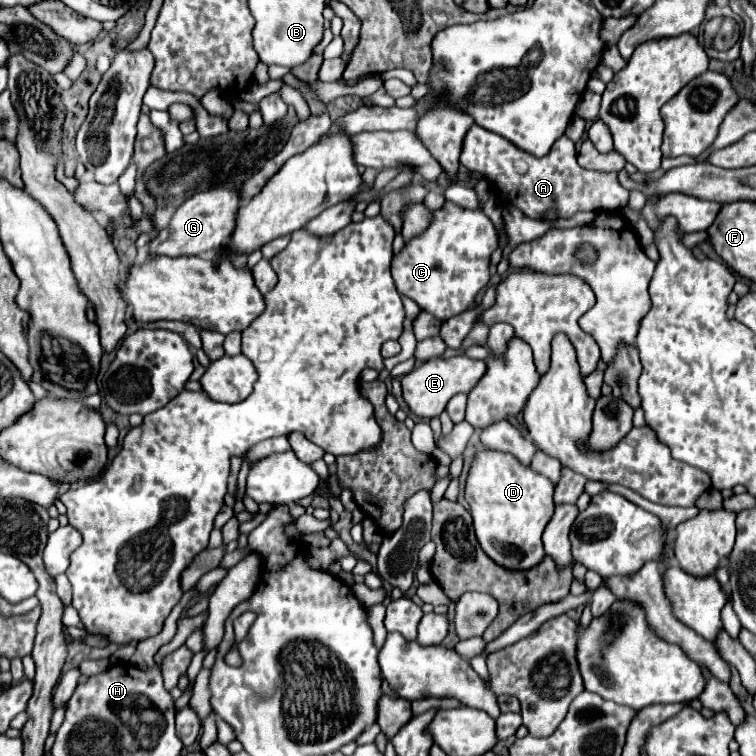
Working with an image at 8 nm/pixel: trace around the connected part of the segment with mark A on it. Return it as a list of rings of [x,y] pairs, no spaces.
[[[472,125],[464,139],[460,163],[472,173],[486,177],[488,183],[500,183],[502,203],[514,203],[518,199],[518,209],[530,219],[544,219],[550,209],[556,209],[558,217],[568,219],[578,211],[616,211],[628,203],[628,191],[618,183],[616,173],[598,173],[580,167],[574,143],[566,135],[552,145],[548,155],[532,157],[516,149],[510,141],[504,141],[504,137]]]

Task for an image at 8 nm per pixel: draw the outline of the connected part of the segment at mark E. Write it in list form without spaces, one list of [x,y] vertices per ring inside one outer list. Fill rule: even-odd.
[[[456,355],[450,359],[432,359],[424,361],[402,377],[402,393],[414,415],[418,415],[420,419],[430,419],[440,415],[456,393],[470,393],[484,373],[486,361],[476,361],[466,355]]]

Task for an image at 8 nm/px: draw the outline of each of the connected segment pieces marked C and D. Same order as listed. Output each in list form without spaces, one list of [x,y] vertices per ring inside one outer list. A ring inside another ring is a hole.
[[[446,201],[446,205],[440,211],[434,211],[430,227],[416,239],[412,239],[408,245],[404,245],[402,253],[392,259],[392,277],[400,293],[414,299],[420,305],[420,309],[432,313],[436,319],[446,321],[466,311],[474,303],[478,291],[482,291],[488,285],[488,265],[494,249],[498,249],[498,235],[492,221],[480,209],[464,209],[456,203]]]
[[[490,449],[478,453],[466,483],[466,501],[474,517],[476,539],[484,553],[504,569],[526,571],[536,567],[546,555],[542,533],[554,513],[552,493],[554,485],[546,477],[520,465],[510,453]]]

